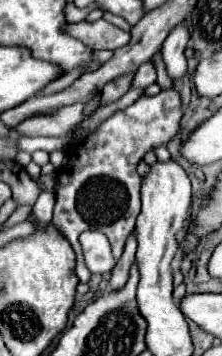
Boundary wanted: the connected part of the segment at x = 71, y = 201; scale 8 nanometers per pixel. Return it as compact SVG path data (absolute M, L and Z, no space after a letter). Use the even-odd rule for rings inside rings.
M169 88L155 96L139 96L139 100L111 114L85 138L73 140L67 162L57 170L53 224L73 246L77 254L77 276L83 284L89 282L91 272L83 260L79 234L85 230L103 232L111 242L113 256L117 260L121 258L127 236L135 230L135 220L141 210L141 176L137 174L137 164L147 152L179 134L181 118L181 96L175 88Z

